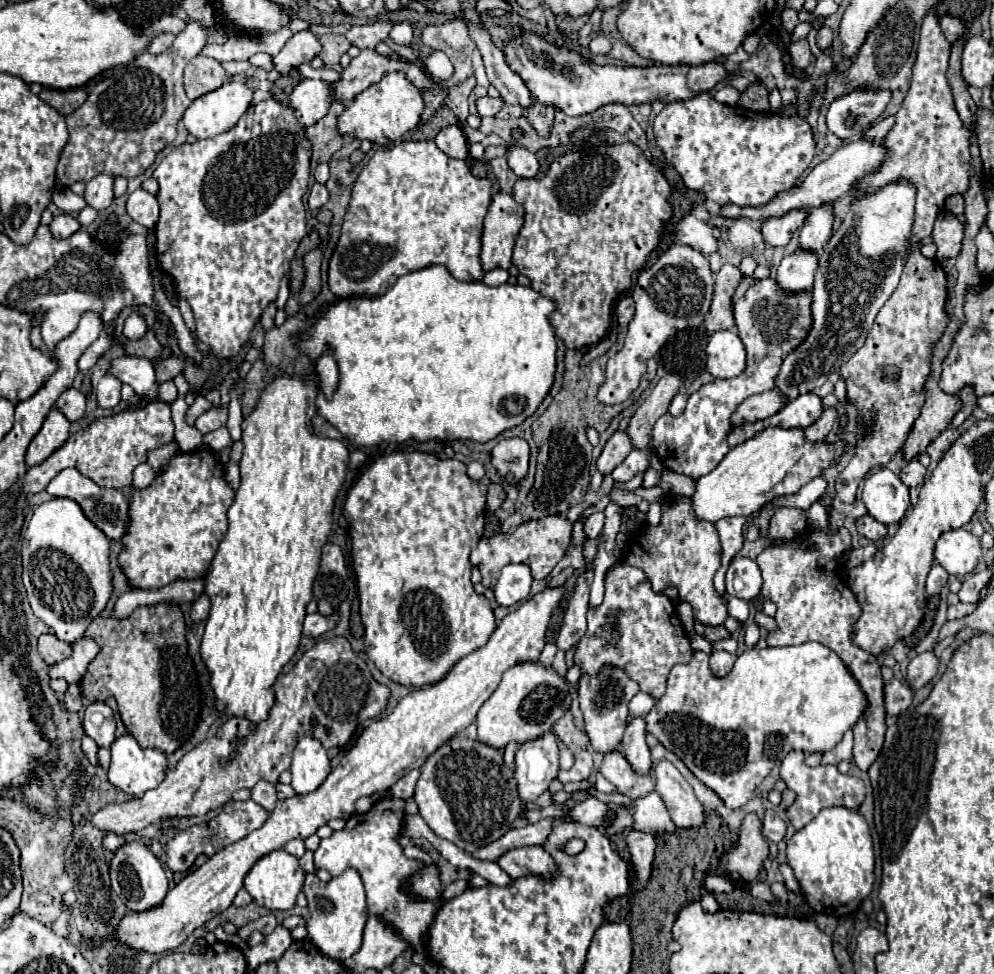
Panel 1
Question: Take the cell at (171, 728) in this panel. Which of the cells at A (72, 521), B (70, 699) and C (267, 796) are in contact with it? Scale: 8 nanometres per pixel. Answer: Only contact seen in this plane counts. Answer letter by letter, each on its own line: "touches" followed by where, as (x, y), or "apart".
A: touches (89, 624)
B: touches (81, 690)
C: apart

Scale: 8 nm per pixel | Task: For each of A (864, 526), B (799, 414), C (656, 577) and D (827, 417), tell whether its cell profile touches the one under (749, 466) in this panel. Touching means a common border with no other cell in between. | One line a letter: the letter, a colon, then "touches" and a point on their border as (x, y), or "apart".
A: apart
B: touches (792, 427)
C: touches (696, 515)
D: touches (811, 441)

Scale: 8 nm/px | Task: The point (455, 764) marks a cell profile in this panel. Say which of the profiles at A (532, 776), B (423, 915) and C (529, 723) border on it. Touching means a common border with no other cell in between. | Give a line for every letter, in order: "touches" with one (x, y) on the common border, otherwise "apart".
A: touches (517, 788)
B: touches (416, 805)
C: touches (490, 745)

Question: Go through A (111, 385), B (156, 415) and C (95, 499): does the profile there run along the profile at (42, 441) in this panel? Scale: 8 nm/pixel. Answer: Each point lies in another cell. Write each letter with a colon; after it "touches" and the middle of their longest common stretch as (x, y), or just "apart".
A: apart
B: touches (53, 452)
C: apart

